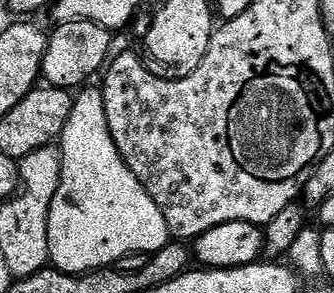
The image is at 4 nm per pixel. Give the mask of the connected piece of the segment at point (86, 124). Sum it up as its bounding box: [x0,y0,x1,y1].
[47,85,171,275]

